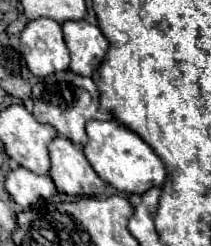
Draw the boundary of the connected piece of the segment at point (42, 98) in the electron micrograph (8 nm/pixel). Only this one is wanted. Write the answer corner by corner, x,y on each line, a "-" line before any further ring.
62,70
54,72
32,88
32,98
34,98
34,118
38,122
50,124
56,128
58,134
70,138
76,144
86,144
86,122
88,120
112,120
112,112
102,112
100,110
100,98
98,98
98,88
92,78
84,78
80,74
74,74
72,70

